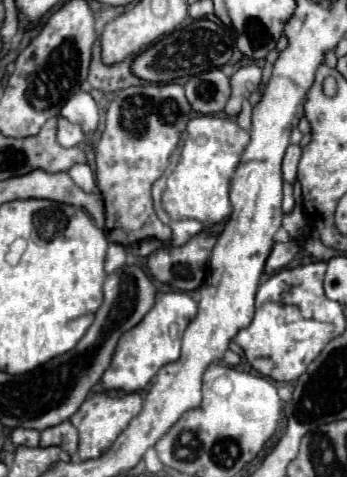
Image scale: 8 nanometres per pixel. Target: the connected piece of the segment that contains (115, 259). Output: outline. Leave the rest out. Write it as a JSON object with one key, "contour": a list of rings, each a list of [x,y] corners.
{"contour":[[[114,244],[114,252],[110,250],[110,254],[106,256],[106,272],[110,274],[110,272],[118,270],[120,266],[124,266],[126,262],[128,262],[128,260],[126,260],[126,252],[124,252],[124,248],[118,246],[118,244]]]}

